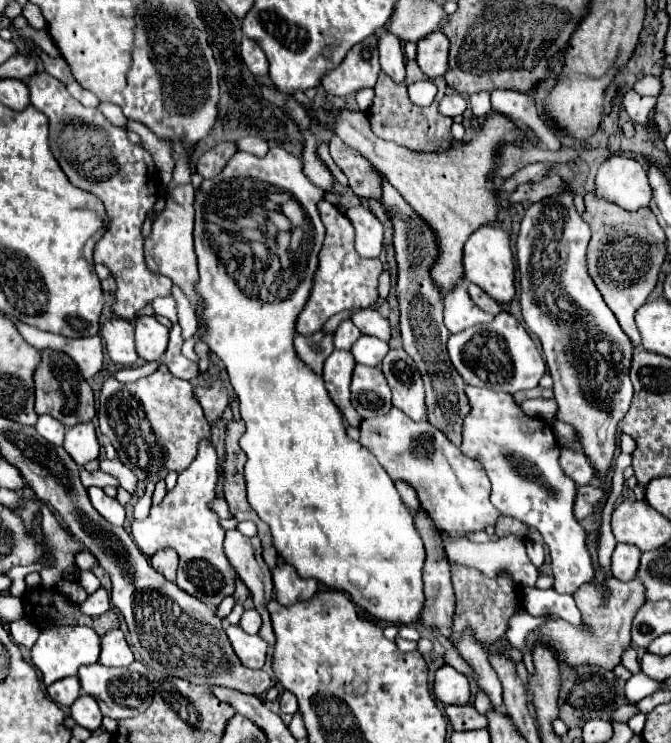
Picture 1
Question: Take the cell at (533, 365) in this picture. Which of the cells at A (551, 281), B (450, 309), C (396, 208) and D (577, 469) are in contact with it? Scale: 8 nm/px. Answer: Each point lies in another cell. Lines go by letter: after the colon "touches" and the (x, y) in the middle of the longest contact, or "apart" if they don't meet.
A: touches (545, 360)
B: touches (473, 325)
C: touches (451, 362)
D: apart

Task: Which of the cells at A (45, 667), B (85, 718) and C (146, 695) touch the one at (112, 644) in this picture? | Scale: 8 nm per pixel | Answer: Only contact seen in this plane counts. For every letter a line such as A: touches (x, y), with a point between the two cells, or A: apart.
A: touches (100, 649)
B: apart
C: touches (115, 666)

